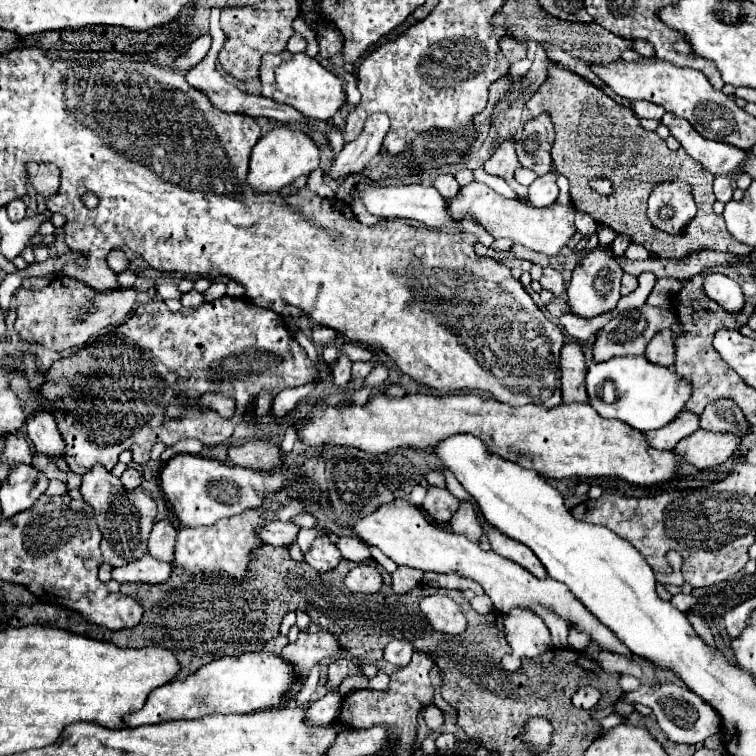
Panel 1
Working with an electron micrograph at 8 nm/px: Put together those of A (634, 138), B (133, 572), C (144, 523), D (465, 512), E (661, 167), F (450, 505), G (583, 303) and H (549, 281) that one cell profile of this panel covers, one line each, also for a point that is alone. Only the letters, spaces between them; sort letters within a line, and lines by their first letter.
A E
B
C
D
F
G
H

